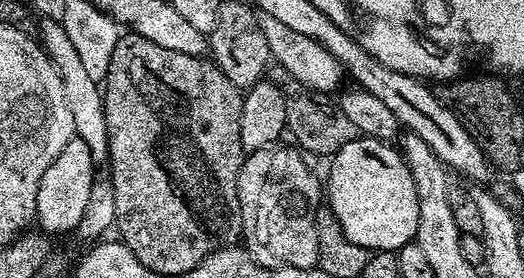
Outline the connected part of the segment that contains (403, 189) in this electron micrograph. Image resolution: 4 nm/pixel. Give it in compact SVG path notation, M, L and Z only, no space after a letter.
M360 135L354 137L349 143L345 143L345 147L338 149L330 158L329 164L331 164L331 170L327 173L327 181L325 177L325 201L333 211L335 218L341 223L341 229L345 231L345 237L351 243L357 243L357 247L368 251L398 251L398 249L405 247L410 241L415 239L417 211L419 210L417 207L417 187L413 187L413 175L409 171L407 162L403 160L402 152L394 144Z

